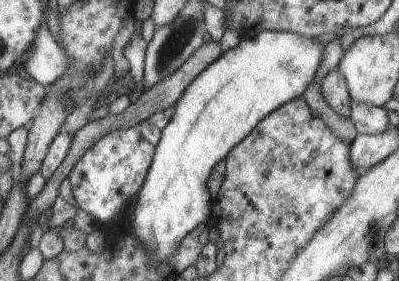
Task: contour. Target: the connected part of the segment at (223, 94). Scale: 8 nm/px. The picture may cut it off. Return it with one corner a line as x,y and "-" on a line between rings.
263,30
253,36
243,37
237,46
223,52
219,59
192,79
176,101
170,122
162,129
145,181
138,191
135,211
130,214
136,238
157,263
166,263
166,259
175,253
179,242
190,231
209,221
213,200
208,190
211,170
225,159
232,147
241,143
255,129
259,120
267,117
275,108
302,95
315,79
323,48
315,39
313,43
311,38
293,32

